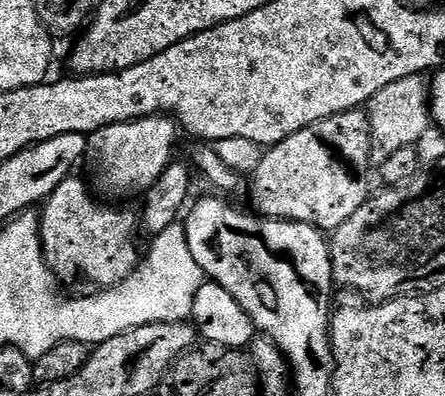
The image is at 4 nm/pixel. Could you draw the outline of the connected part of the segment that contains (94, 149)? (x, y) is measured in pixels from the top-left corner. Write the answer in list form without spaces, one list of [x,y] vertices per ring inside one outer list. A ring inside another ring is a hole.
[[[166,114],[146,116],[140,120],[130,120],[124,124],[106,124],[101,130],[87,136],[87,154],[85,164],[91,167],[90,179],[95,179],[94,187],[104,192],[107,196],[131,196],[134,192],[146,194],[161,178],[161,174],[173,162],[171,151],[175,148],[175,132],[177,124],[172,117]]]

